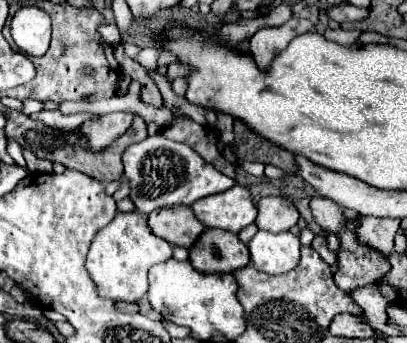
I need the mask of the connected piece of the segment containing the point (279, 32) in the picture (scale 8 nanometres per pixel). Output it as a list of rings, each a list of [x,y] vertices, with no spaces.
[[[292,17],[290,21],[286,21],[280,27],[264,27],[260,31],[254,33],[254,37],[250,39],[250,49],[252,49],[252,57],[256,61],[256,65],[266,71],[272,63],[272,59],[280,53],[280,49],[284,49],[296,35],[300,33],[308,33],[312,31],[314,25],[308,19],[300,19],[300,17]]]

